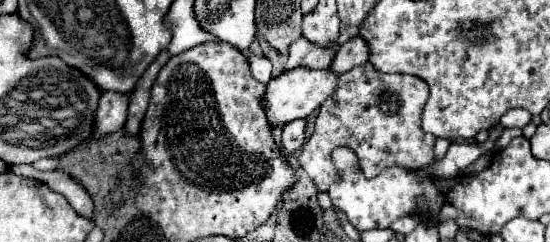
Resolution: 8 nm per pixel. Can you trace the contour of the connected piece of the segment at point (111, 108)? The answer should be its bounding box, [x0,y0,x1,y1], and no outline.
[86,93,130,141]

